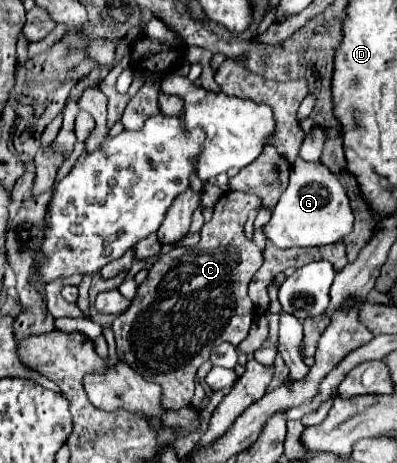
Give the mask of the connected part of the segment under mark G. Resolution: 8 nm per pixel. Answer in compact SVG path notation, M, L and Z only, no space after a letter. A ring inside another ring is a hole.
M297 158L293 162L291 180L281 194L269 224L263 228L267 240L279 248L291 246L325 246L343 240L353 230L353 212L345 188L337 176L321 162L307 162Z

